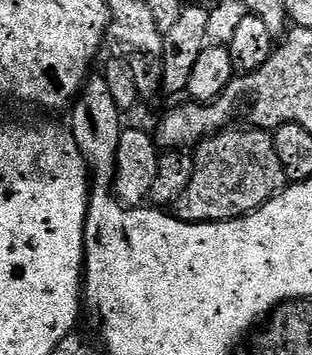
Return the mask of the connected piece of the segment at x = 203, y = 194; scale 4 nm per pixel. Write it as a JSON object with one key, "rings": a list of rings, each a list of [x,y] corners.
{"rings":[[[229,128],[205,138],[195,147],[194,176],[190,176],[190,184],[186,192],[174,204],[175,217],[184,222],[233,222],[235,218],[244,218],[247,214],[255,214],[263,206],[276,197],[288,182],[286,172],[282,172],[282,163],[278,160],[278,148],[274,148],[272,134],[267,130],[251,128]]]}

